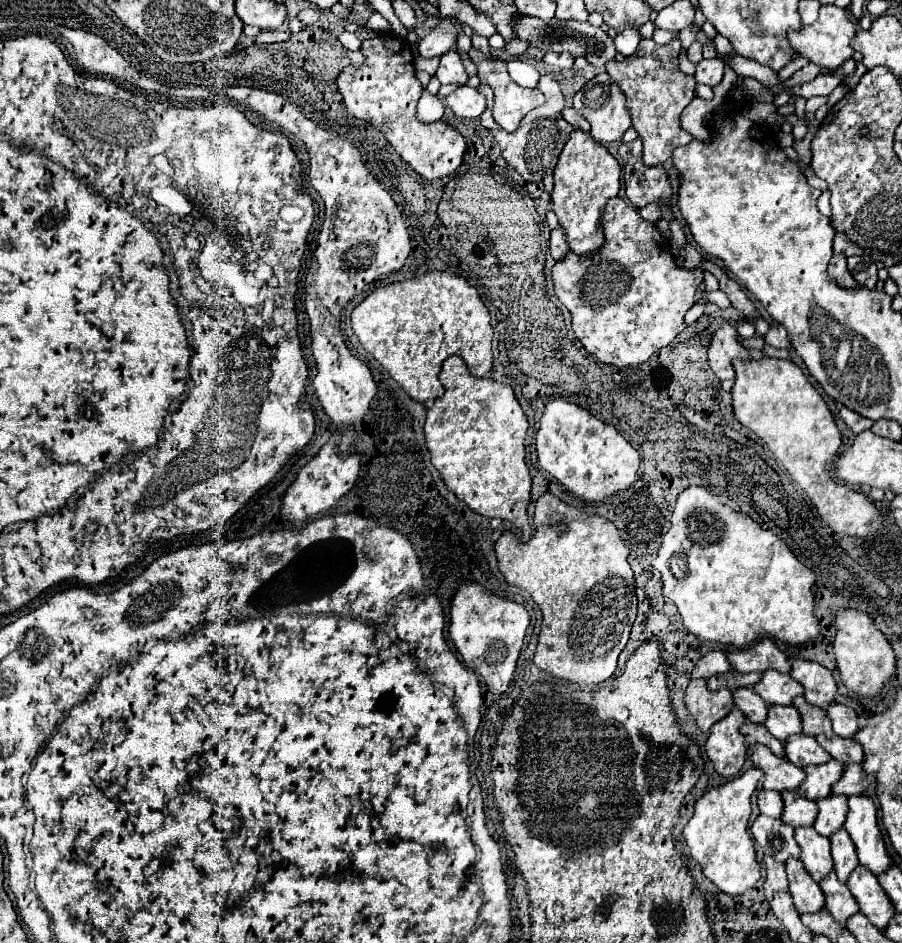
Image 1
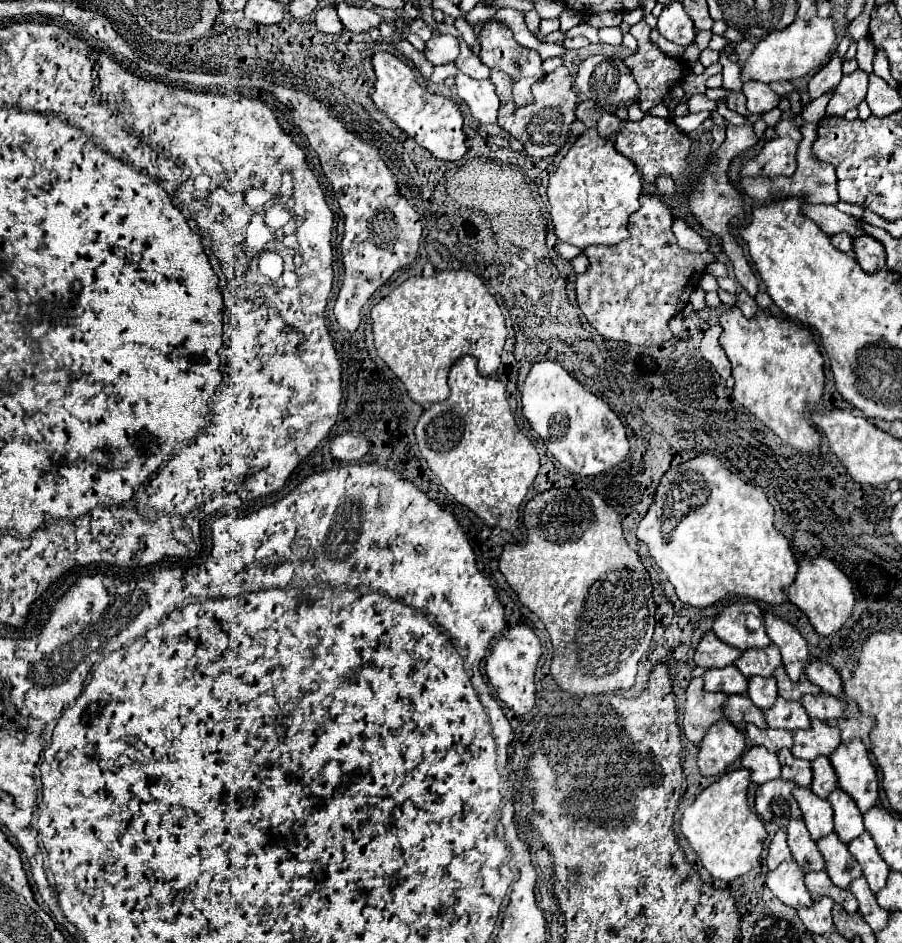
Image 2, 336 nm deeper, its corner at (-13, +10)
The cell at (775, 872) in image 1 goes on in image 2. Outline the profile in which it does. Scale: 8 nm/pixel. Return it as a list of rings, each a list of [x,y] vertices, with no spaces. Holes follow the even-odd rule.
[[[780,829],[772,839],[770,839],[770,847],[768,847],[768,855],[766,855],[766,863],[768,863],[768,869],[776,869],[782,861],[790,859],[792,853],[790,853],[790,847],[786,843],[786,833]]]

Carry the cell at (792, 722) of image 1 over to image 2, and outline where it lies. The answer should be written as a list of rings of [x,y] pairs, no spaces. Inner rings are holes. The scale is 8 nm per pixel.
[[[750,677],[748,679],[748,697],[756,707],[768,709],[772,705],[772,701],[778,697],[774,677]]]

